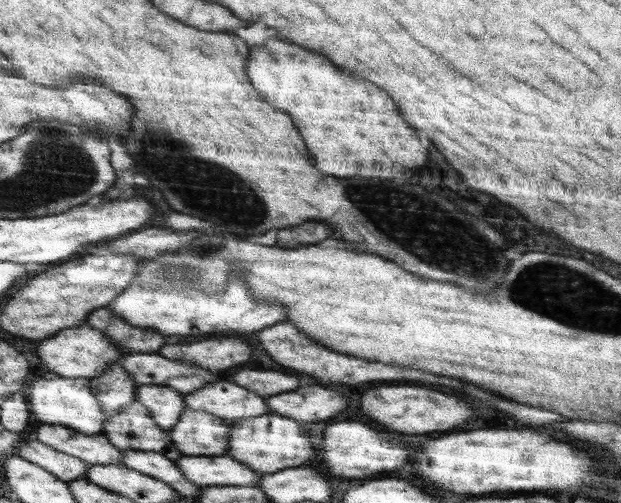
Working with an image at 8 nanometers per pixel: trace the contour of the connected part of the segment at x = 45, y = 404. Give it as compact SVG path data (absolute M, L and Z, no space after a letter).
M37 377L27 385L26 403L37 421L75 428L89 435L102 434L104 423L109 417L102 411L101 403L90 388L89 378Z

